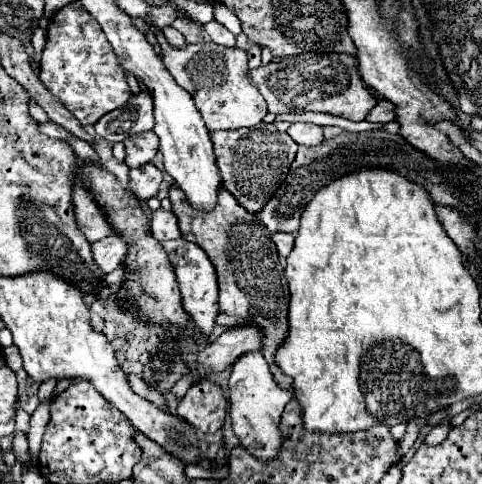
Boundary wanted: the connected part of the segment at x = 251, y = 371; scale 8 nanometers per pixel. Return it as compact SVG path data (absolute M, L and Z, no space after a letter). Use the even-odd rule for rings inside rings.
M260 351L246 353L240 357L234 367L228 381L230 387L230 419L234 435L240 439L240 445L258 461L266 463L278 457L282 449L282 433L280 433L280 415L286 407L286 403L292 399L292 393L280 389L270 373L270 367L266 365Z

